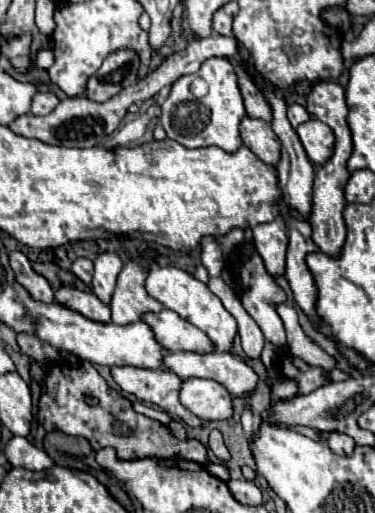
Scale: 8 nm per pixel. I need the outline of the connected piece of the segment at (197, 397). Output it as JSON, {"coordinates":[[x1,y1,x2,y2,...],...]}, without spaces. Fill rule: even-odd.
{"coordinates":[[187,378,179,388,181,404,203,420,223,420,233,414,231,396,219,382,203,378]]}

